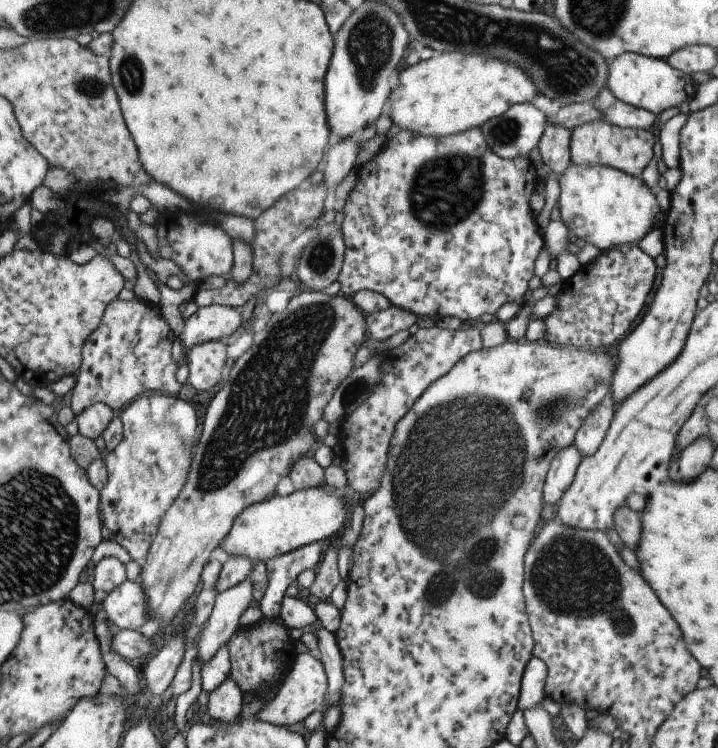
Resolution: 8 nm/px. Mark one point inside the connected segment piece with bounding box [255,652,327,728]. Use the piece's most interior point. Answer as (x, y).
(303, 689)

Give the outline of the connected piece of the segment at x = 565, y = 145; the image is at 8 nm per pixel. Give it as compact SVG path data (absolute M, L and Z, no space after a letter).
M548 122L537 143L543 167L559 176L570 164L570 131L561 124Z

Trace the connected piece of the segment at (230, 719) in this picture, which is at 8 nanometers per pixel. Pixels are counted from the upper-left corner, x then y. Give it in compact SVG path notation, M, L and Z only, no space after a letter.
M227 676L213 692L209 692L206 703L207 717L223 724L235 724L241 712L241 696L237 684Z

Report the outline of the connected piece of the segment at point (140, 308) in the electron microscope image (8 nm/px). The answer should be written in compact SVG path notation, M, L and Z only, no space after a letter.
M137 298L112 300L80 350L77 382L65 399L74 416L92 404L101 403L111 410L119 410L143 394L161 393L174 397L182 394L185 387L175 380L177 366L171 358L174 340L157 306Z

